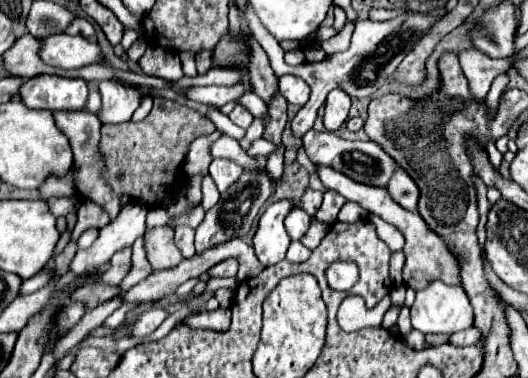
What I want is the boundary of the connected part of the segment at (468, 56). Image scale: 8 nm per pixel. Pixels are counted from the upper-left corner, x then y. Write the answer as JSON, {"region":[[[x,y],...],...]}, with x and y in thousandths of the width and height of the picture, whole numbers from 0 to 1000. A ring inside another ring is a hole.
{"region":[[[879,130],[879,140],[871,146],[871,167],[890,214],[890,241],[902,262],[913,267],[924,251],[936,204],[966,183],[962,161],[966,156],[928,156],[905,130]]]}

